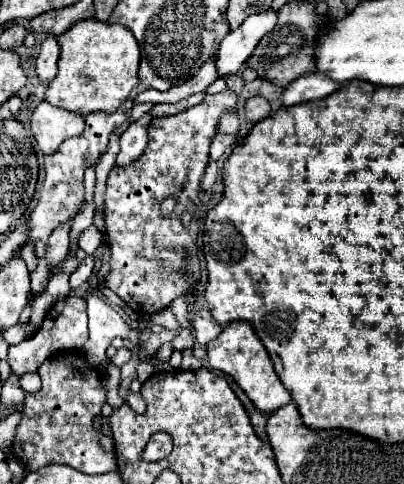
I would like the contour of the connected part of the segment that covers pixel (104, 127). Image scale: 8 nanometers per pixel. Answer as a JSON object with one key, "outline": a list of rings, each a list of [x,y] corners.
{"outline":[[[126,99],[118,107],[116,113],[110,113],[110,115],[108,113],[92,113],[92,115],[88,115],[86,117],[86,129],[84,129],[82,135],[64,141],[54,155],[46,155],[46,159],[44,159],[46,177],[44,177],[44,185],[42,185],[42,191],[40,191],[40,201],[34,207],[34,211],[30,213],[30,217],[28,217],[28,231],[30,231],[30,235],[26,239],[26,243],[30,241],[34,245],[34,254],[38,257],[38,267],[32,271],[32,287],[34,287],[36,295],[40,293],[42,287],[46,289],[46,285],[48,285],[46,283],[48,281],[48,271],[46,271],[48,267],[46,267],[46,261],[44,261],[44,249],[46,249],[48,237],[60,223],[70,221],[78,213],[80,203],[84,199],[84,185],[82,185],[84,171],[88,167],[96,165],[100,155],[108,147],[110,133],[116,131],[122,123],[126,123],[130,119],[130,111],[128,111],[130,107],[132,107],[132,99]]]}

